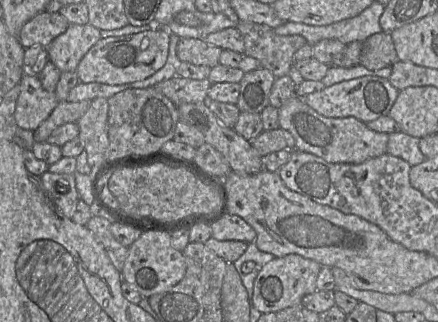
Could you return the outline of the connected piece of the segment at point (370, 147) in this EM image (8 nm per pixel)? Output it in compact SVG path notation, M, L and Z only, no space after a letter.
M297 95L291 97L278 109L278 117L280 128L287 130L294 137L295 149L314 154L329 163L360 164L387 152L388 133L373 131L366 123L355 117L329 118L320 115Z

